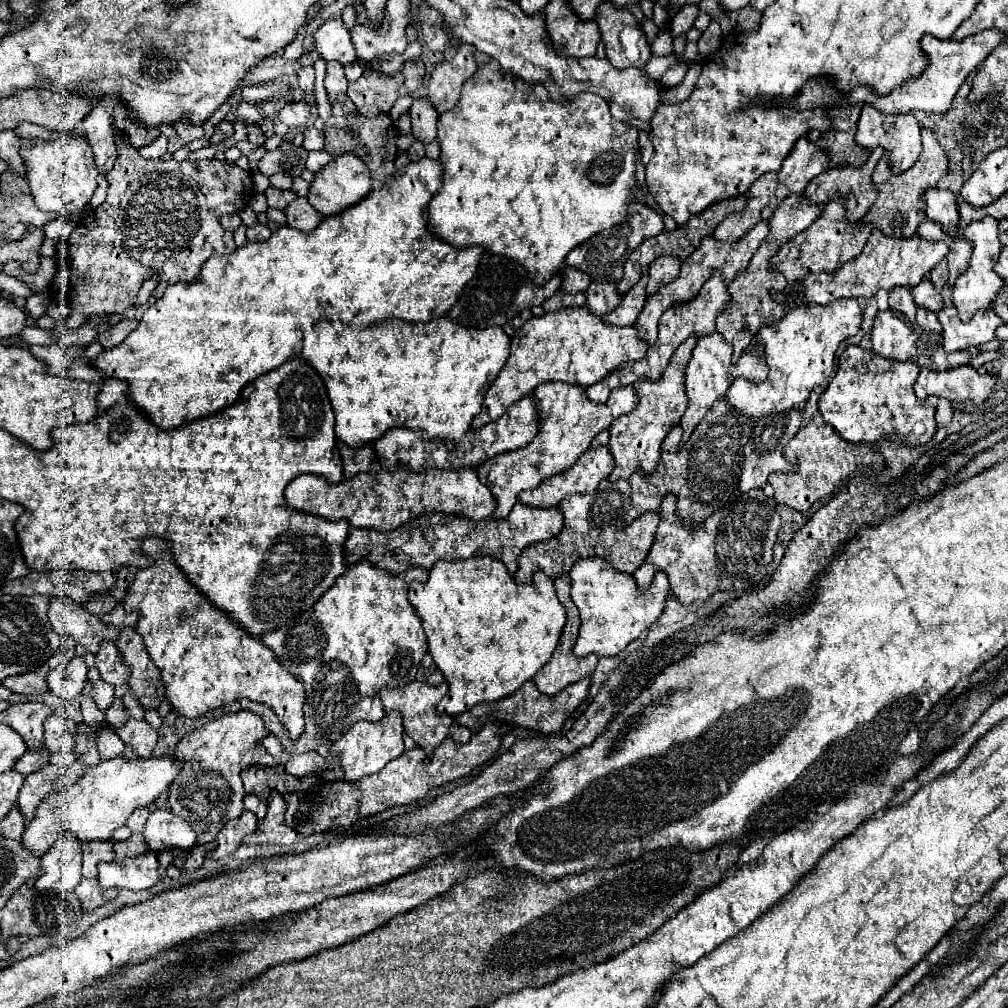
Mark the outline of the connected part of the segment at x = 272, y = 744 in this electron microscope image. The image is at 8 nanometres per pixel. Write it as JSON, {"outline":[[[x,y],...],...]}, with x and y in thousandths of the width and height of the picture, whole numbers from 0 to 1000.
{"outline":[[[264,729],[264,731],[258,735],[258,739],[260,739],[268,749],[272,749],[272,751],[278,751],[280,745],[282,745],[282,741],[280,741],[278,735],[274,733],[274,729]]]}

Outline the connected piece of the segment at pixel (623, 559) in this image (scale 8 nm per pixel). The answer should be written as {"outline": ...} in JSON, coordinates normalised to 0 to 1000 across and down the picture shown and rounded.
{"outline":[[[599,475],[591,489],[587,491],[569,491],[563,495],[558,495],[552,503],[560,511],[560,523],[558,527],[548,533],[546,537],[532,539],[530,543],[524,543],[520,551],[516,551],[514,566],[510,570],[512,578],[526,578],[528,570],[532,566],[538,566],[546,574],[552,574],[567,564],[571,555],[579,553],[595,553],[601,555],[611,566],[627,570],[641,555],[649,529],[653,523],[653,509],[639,509],[629,519],[621,521],[619,511],[625,505],[625,481],[623,477],[603,477]]]}

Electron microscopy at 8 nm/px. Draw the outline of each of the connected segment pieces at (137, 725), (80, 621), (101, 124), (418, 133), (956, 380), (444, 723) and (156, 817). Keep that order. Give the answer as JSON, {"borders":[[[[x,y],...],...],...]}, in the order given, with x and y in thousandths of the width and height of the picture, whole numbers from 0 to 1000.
{"borders":[[[[127,713],[121,721],[113,723],[115,729],[123,735],[123,739],[129,739],[133,749],[147,753],[151,743],[155,741],[157,735],[157,727],[153,723],[149,723],[149,719],[145,715],[137,715],[137,713]]],[[[52,594],[48,614],[58,630],[71,632],[75,640],[81,640],[91,650],[95,650],[95,646],[99,644],[103,618],[99,618],[99,614],[83,602],[77,602],[71,596]]],[[[93,106],[81,118],[83,138],[93,150],[93,164],[97,172],[105,174],[115,160],[115,144],[113,144],[113,128],[111,116],[103,106]]],[[[413,98],[407,106],[407,116],[409,116],[409,134],[419,140],[421,144],[433,138],[433,120],[435,112],[431,106],[425,102],[425,98]]],[[[962,362],[946,364],[935,370],[913,366],[913,374],[907,382],[907,388],[913,398],[917,398],[923,392],[929,392],[940,396],[942,400],[972,400],[980,396],[988,378],[990,376],[986,372],[970,372],[970,368]]],[[[407,678],[405,682],[395,682],[395,684],[383,684],[377,688],[381,705],[397,705],[399,707],[399,715],[401,715],[401,727],[405,731],[411,733],[411,737],[415,741],[419,741],[423,745],[423,751],[427,751],[431,747],[431,743],[446,729],[448,721],[450,721],[450,713],[446,709],[435,709],[433,707],[433,699],[437,697],[437,693],[442,689],[444,680],[438,678],[435,682],[423,680],[423,678]]],[[[155,803],[149,807],[141,830],[147,844],[163,844],[169,840],[188,844],[194,838],[194,824],[188,816],[165,803]]]]}

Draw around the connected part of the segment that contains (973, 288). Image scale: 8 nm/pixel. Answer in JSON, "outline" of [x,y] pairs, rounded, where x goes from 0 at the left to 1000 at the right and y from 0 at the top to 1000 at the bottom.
{"outline":[[[976,215],[972,219],[962,221],[956,229],[956,235],[958,235],[958,239],[962,239],[966,251],[964,251],[964,257],[962,257],[958,269],[948,277],[948,281],[944,285],[944,301],[950,307],[952,316],[960,318],[960,316],[964,316],[964,313],[970,307],[982,307],[984,297],[988,295],[988,291],[994,285],[994,277],[984,269],[994,241],[990,239],[990,219],[984,215]]]}

